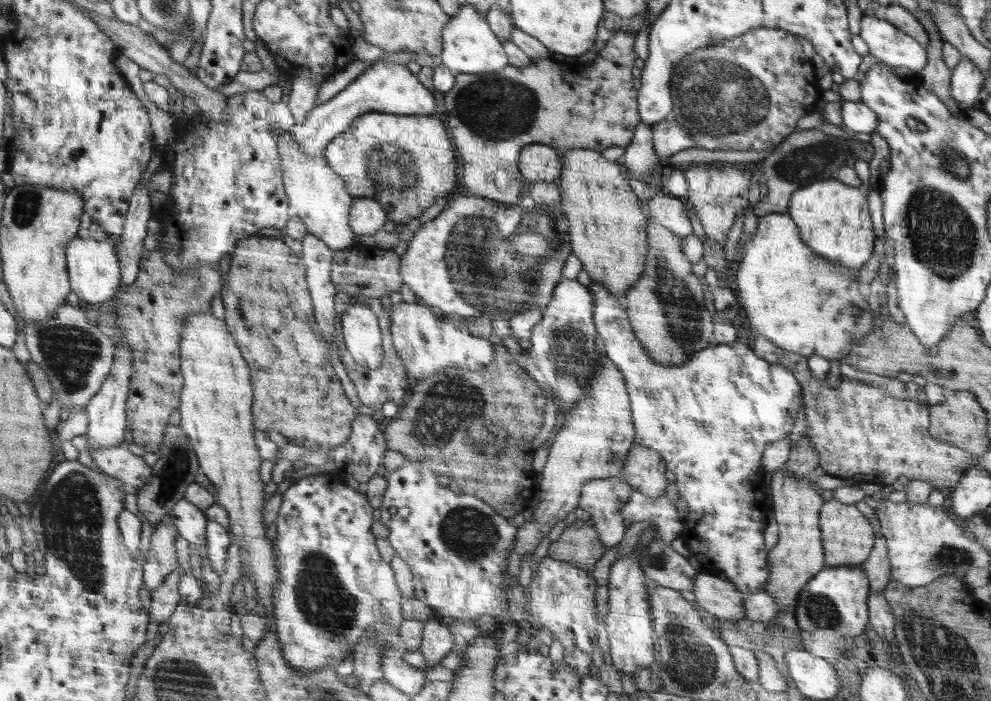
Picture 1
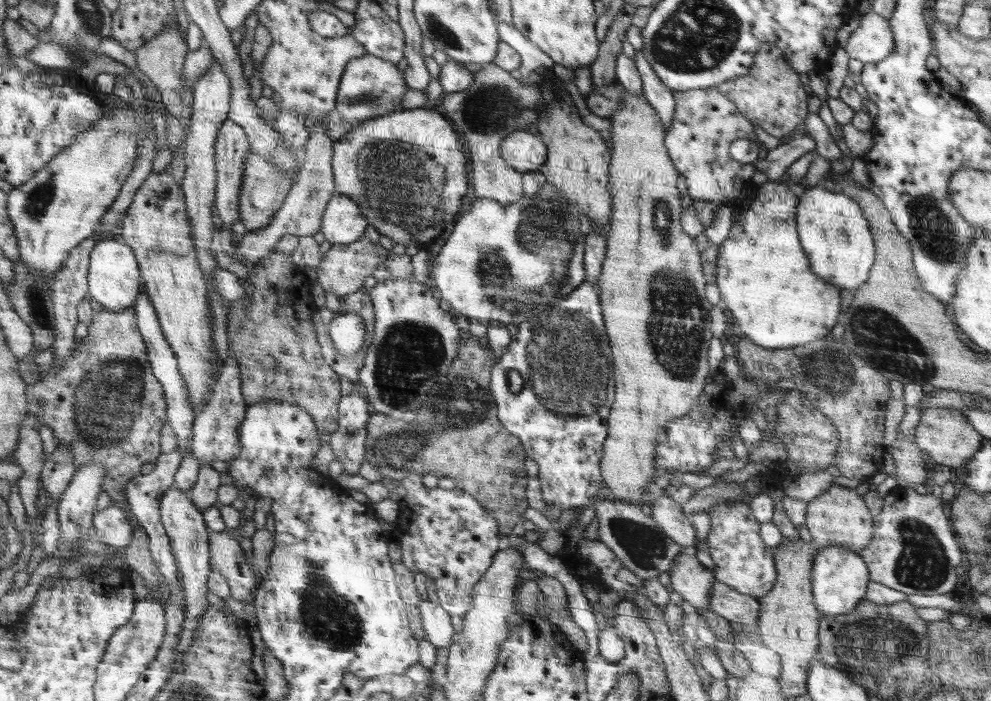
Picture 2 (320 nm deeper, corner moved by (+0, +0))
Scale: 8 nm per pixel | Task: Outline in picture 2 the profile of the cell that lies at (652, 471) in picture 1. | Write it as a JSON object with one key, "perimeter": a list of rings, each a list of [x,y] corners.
{"perimeter":[[[667,494],[661,495],[654,503],[650,504],[652,508],[651,517],[656,521],[656,524],[672,537],[678,544],[684,546],[696,546],[696,529],[692,525],[692,519],[683,513],[681,504],[672,500]]]}

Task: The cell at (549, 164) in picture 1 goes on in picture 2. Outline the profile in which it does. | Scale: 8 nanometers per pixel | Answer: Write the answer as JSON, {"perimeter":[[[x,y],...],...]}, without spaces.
{"perimeter":[[[528,130],[513,131],[501,147],[503,160],[519,173],[539,170],[549,160],[548,146]]]}

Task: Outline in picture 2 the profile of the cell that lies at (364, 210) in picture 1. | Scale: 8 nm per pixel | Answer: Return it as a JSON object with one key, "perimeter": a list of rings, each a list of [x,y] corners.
{"perimeter":[[[336,193],[326,207],[321,232],[332,245],[356,243],[368,226],[366,219],[357,201]]]}

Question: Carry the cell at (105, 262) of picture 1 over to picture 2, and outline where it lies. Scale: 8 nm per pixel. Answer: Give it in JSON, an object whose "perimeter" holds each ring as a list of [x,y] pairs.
{"perimeter":[[[98,240],[89,256],[87,274],[88,292],[92,299],[102,304],[104,309],[119,311],[132,307],[137,302],[142,285],[140,262],[130,245],[124,240]]]}

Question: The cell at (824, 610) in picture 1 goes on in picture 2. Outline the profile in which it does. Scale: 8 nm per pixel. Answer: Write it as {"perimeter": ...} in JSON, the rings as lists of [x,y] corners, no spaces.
{"perimeter":[[[818,547],[812,566],[812,595],[815,608],[824,615],[845,615],[865,599],[869,571],[859,553],[846,547]]]}

